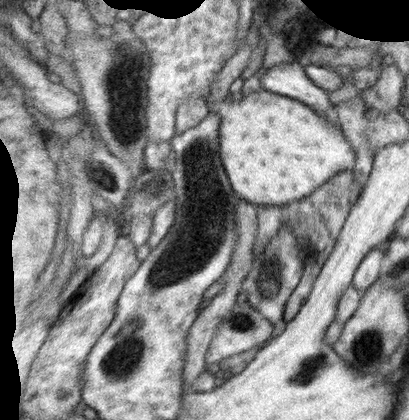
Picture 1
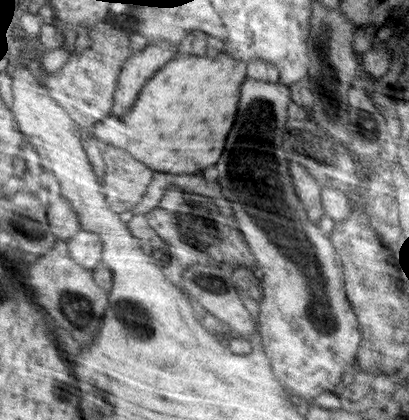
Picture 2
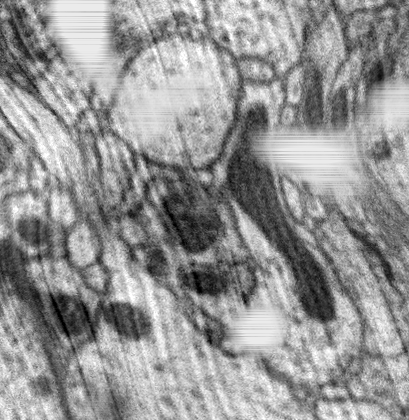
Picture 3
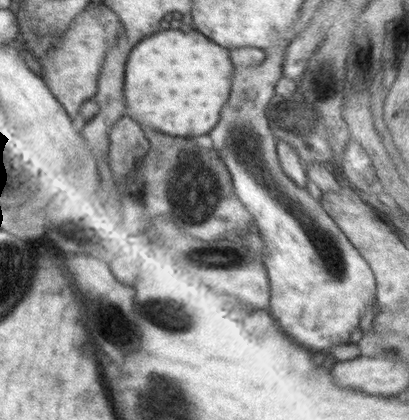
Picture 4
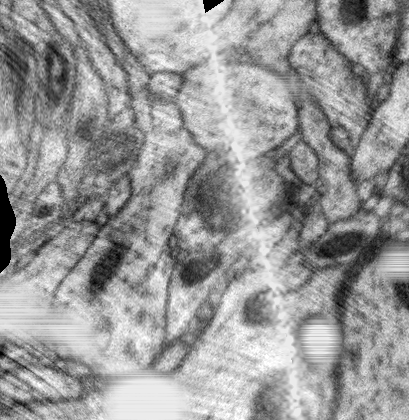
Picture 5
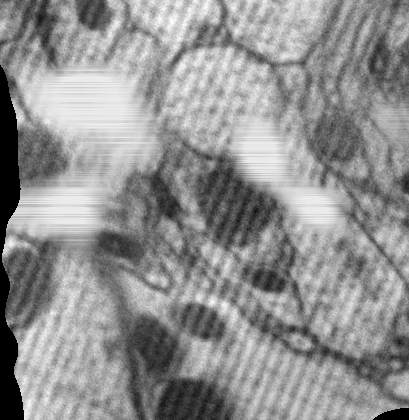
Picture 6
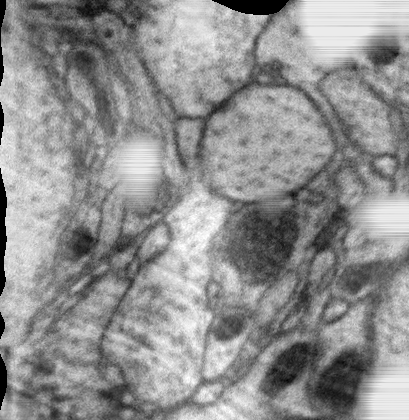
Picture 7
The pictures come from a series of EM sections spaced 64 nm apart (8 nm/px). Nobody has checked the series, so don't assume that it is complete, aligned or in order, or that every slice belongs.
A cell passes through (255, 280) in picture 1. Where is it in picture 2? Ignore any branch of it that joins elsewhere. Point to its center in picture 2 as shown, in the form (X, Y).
(196, 233)

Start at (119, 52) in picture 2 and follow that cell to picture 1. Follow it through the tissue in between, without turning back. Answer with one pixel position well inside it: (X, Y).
(359, 123)

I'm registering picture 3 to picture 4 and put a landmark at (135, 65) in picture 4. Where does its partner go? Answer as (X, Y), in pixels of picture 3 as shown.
(130, 78)

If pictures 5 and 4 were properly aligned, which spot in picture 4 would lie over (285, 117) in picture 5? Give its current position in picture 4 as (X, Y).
(137, 90)

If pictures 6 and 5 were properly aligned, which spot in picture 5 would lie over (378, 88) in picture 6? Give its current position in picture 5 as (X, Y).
(59, 106)

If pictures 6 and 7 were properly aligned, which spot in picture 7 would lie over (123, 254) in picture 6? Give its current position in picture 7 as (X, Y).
(366, 281)

